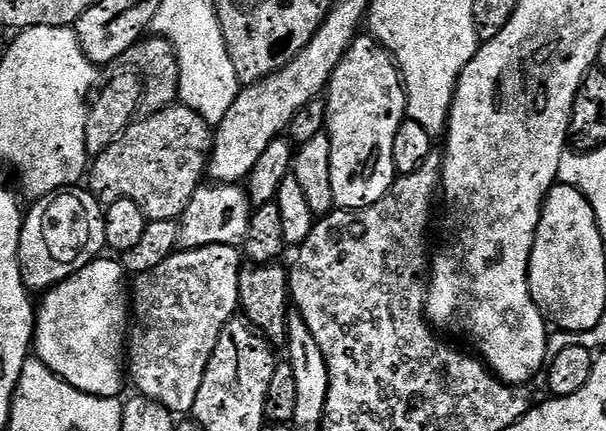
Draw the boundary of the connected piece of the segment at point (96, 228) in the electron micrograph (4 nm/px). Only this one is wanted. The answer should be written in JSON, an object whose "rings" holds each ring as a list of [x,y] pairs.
{"rings":[[[69,187],[35,202],[32,210],[27,210],[20,227],[20,274],[24,288],[29,291],[47,291],[53,285],[64,281],[70,275],[82,271],[91,261],[101,256],[106,249],[106,223],[104,222],[105,206],[99,197],[88,187]]]}

